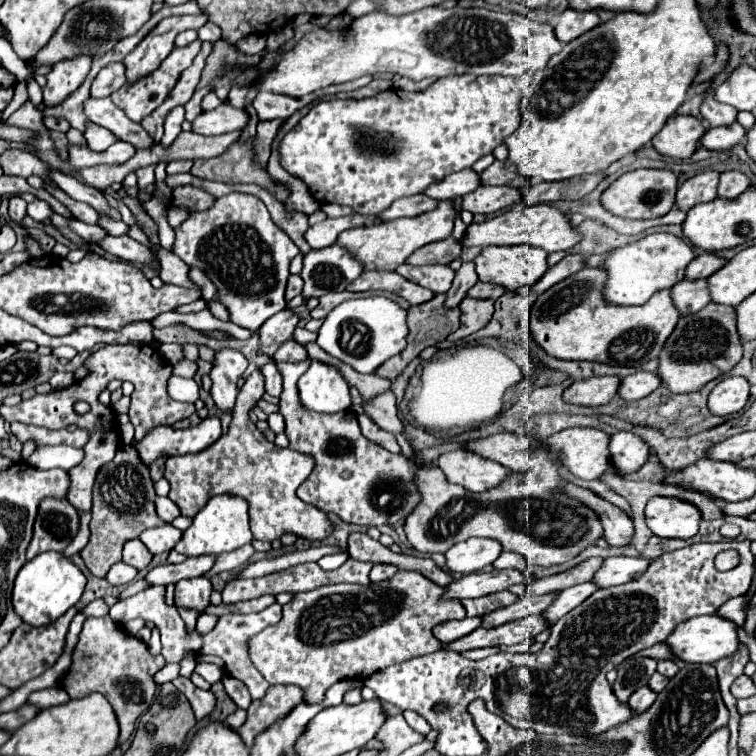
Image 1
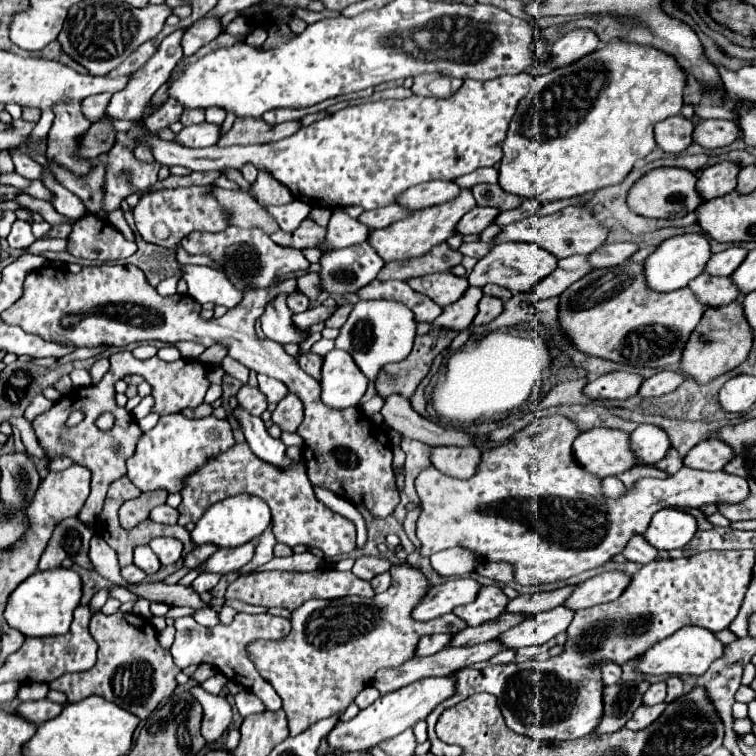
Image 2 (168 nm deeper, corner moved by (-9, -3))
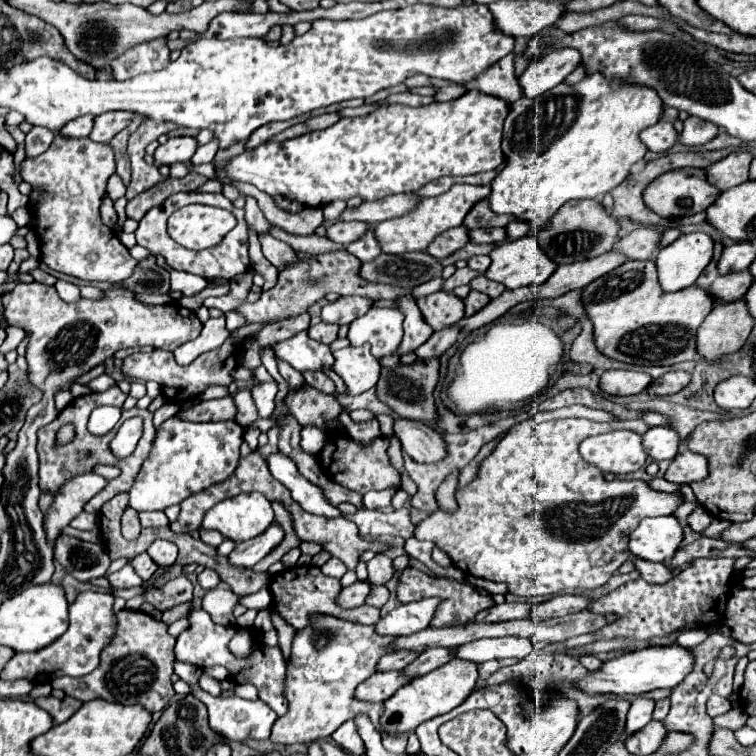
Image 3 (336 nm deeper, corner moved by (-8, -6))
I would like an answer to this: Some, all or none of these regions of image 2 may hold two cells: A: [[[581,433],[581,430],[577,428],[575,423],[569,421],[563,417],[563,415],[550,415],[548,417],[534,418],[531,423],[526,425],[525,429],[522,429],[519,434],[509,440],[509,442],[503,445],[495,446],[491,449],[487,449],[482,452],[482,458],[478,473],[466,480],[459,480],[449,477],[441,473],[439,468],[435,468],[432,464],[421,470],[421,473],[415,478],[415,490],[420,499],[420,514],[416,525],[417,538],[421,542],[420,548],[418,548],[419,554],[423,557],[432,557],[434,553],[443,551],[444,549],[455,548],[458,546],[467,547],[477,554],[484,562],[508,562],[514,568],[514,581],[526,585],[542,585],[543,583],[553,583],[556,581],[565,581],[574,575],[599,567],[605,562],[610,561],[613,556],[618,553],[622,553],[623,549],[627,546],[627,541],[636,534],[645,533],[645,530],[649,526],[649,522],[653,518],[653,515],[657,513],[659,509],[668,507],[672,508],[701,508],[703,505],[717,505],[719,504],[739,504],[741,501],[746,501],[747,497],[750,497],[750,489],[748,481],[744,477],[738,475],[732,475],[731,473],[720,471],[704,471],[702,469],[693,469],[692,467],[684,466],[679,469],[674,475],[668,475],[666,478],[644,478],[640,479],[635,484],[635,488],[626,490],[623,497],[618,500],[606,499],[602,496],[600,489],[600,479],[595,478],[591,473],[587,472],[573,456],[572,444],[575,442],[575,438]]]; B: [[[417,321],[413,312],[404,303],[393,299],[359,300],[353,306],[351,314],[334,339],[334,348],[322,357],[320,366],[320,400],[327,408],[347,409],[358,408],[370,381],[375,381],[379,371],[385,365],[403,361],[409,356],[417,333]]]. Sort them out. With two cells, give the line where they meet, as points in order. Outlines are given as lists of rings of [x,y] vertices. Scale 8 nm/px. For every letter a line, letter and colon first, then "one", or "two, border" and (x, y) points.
A: one
B: two, border (334, 348), (345, 351), (369, 381)

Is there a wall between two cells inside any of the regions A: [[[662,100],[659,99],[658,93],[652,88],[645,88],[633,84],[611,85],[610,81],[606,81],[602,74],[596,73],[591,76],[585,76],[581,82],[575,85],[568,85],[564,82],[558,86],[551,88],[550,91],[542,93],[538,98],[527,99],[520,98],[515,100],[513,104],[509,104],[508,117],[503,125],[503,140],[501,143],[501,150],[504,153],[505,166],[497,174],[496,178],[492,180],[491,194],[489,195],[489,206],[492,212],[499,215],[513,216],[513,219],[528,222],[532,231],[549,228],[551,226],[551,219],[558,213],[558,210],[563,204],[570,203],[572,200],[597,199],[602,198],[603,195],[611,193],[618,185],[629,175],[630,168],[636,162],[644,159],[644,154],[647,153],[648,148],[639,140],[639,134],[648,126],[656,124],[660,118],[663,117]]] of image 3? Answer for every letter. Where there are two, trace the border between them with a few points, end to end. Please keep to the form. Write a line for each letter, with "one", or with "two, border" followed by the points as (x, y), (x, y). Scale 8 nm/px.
A: one

